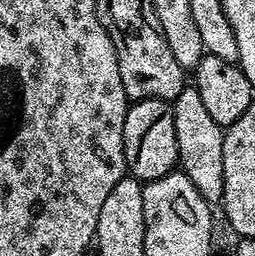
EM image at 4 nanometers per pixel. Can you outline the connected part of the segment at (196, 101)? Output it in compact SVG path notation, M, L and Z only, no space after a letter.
M185 87L173 102L173 127L177 127L178 168L197 187L209 203L222 202L225 191L225 155L223 154L224 126L209 116L201 95L194 87Z

